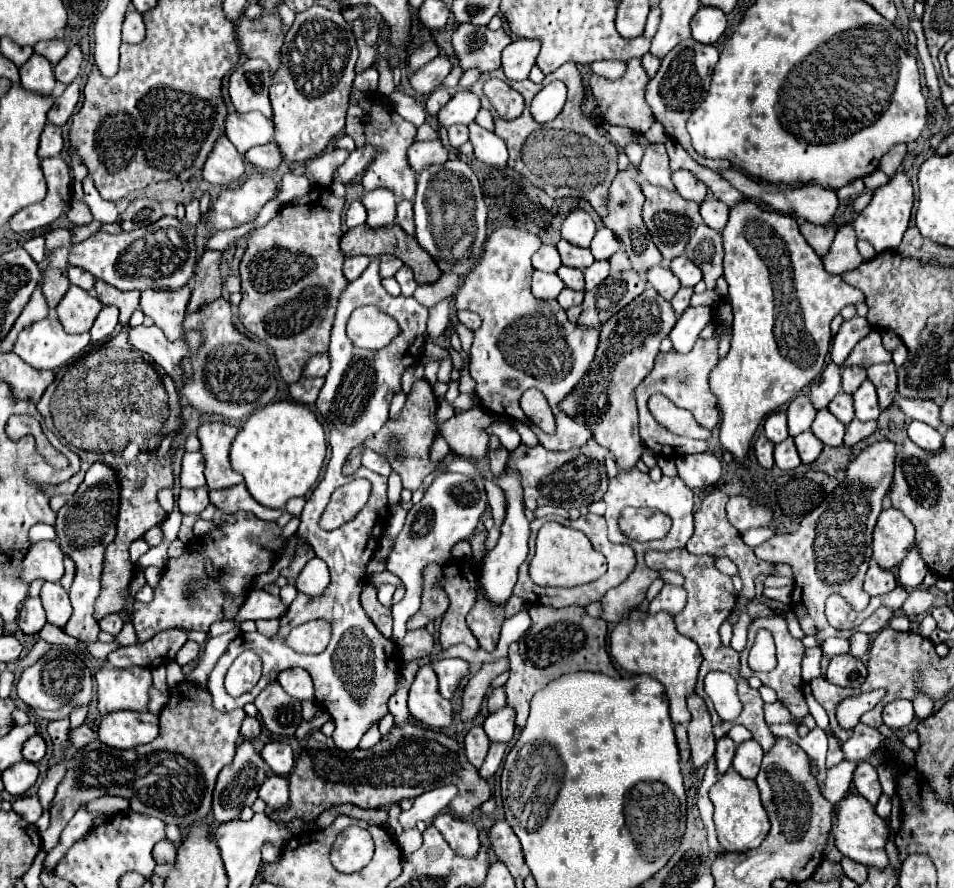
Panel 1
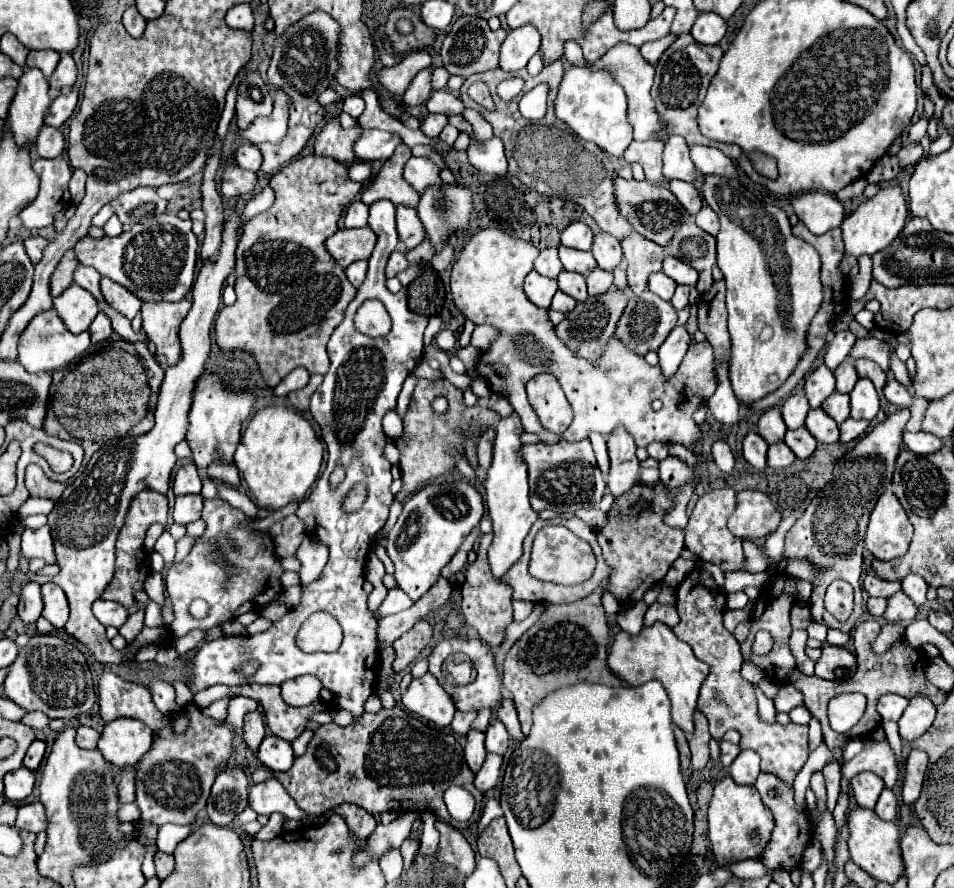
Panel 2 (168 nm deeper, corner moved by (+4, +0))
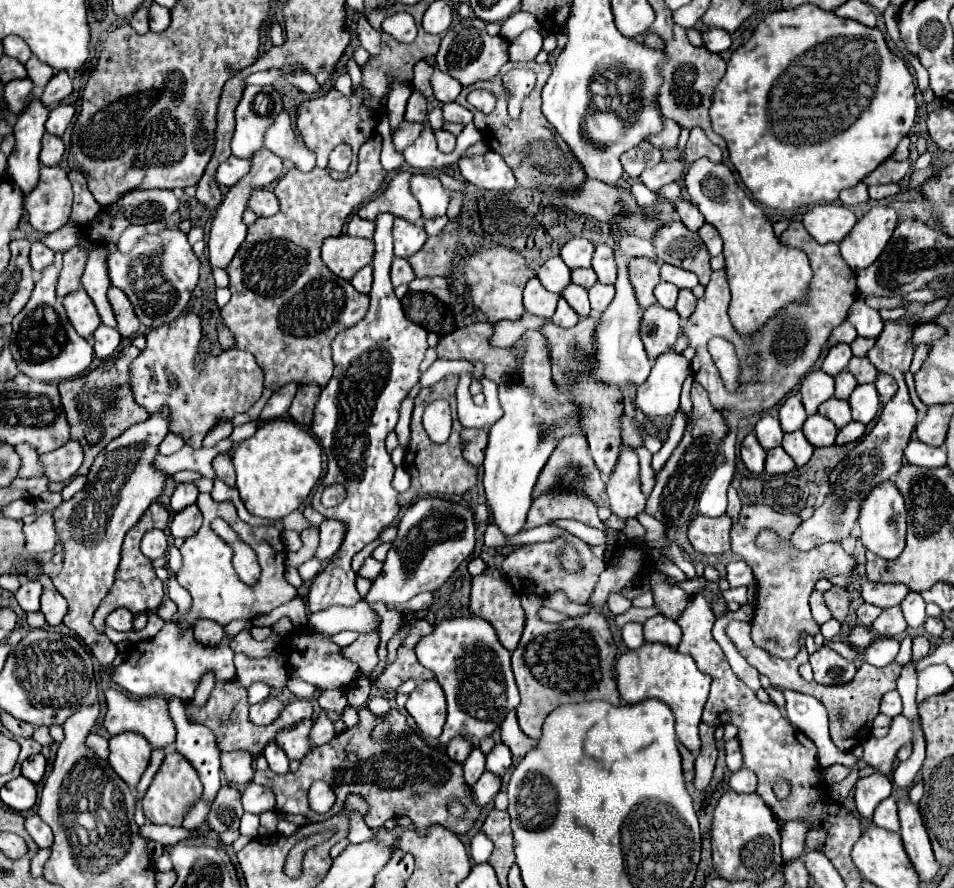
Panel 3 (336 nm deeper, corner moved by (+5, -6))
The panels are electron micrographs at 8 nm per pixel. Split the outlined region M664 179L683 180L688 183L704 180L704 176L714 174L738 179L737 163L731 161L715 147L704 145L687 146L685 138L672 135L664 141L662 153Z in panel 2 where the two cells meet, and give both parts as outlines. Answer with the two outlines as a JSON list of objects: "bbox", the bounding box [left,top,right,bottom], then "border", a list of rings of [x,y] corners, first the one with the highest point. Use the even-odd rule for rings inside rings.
[{"bbox":[662,135,704,183],"border":[[[672,135],[664,141],[662,153],[662,172],[664,179],[683,180],[688,183],[704,180],[704,174],[698,172],[690,156],[690,146],[686,145],[685,138]]]},{"bbox":[690,145,738,179],"border":[[[704,145],[690,146],[690,156],[698,172],[714,174],[721,177],[738,179],[737,163],[731,161],[723,152],[715,147]]]}]

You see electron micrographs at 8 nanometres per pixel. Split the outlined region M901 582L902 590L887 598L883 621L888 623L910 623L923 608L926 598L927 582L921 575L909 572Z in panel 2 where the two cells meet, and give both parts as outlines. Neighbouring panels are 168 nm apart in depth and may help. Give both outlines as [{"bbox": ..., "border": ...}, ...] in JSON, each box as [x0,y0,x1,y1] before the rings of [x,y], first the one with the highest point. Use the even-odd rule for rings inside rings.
[{"bbox":[900,572,928,608],"border":[[[909,572],[900,582],[902,590],[906,596],[910,597],[910,600],[913,600],[913,604],[915,604],[917,608],[923,608],[924,603],[928,601],[925,596],[928,587],[925,579],[917,573]]]},{"bbox":[882,590,920,623],"border":[[[899,590],[887,598],[887,602],[882,619],[888,623],[910,623],[915,620],[915,615],[920,611],[920,608],[913,604],[913,600],[910,600],[903,590]]]}]

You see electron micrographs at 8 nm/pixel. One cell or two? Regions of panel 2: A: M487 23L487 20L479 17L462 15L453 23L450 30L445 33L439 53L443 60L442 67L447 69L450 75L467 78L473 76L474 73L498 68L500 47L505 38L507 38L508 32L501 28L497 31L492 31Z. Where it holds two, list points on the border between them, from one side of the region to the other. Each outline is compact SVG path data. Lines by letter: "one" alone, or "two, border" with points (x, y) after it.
A: one

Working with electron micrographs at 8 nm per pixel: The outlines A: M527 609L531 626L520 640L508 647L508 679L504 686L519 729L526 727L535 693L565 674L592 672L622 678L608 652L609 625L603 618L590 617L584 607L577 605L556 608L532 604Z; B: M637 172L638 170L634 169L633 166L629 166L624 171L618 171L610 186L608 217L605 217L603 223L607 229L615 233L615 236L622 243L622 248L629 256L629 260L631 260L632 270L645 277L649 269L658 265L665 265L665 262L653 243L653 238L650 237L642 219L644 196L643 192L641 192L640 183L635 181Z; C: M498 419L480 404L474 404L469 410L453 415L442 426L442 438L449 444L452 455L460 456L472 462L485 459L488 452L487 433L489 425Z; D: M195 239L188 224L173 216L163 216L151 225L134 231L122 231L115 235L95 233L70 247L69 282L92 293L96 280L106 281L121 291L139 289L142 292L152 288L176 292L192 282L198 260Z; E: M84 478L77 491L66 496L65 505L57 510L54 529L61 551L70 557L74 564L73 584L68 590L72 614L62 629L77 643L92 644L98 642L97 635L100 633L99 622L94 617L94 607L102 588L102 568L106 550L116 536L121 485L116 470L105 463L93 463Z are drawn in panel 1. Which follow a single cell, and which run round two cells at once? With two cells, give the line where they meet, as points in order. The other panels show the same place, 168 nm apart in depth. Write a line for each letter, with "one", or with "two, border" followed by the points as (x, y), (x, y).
A: one
B: one
C: one
D: two, border (70, 266), (76, 265), (84, 268), (96, 279)
E: one

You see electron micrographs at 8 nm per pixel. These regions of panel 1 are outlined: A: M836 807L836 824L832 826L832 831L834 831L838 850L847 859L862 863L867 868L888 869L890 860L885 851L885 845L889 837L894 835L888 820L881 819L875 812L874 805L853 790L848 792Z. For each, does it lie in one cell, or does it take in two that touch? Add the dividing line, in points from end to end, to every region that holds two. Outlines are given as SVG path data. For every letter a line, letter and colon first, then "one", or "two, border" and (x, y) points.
A: one

